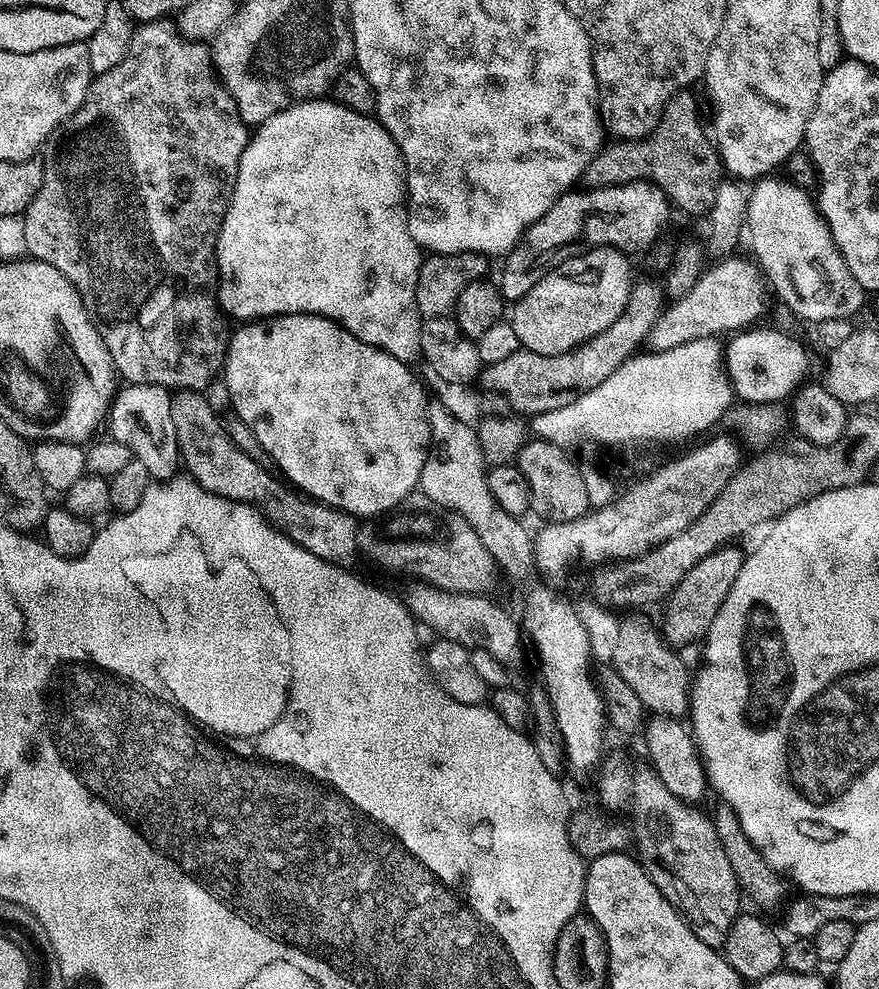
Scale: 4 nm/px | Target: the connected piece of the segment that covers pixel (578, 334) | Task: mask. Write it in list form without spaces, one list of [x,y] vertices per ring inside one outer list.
[[[592,246],[550,270],[550,274],[543,276],[521,300],[511,305],[510,322],[514,326],[514,334],[518,334],[521,349],[551,356],[566,354],[572,348],[585,344],[587,340],[606,330],[606,326],[613,324],[622,314],[632,293],[634,275],[632,276],[628,260],[629,257],[618,248]]]

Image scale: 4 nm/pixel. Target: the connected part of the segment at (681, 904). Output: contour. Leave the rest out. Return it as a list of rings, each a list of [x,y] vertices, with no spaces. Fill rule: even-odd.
[[[640,770],[635,773],[630,805],[630,813],[632,812],[630,825],[633,830],[635,855],[644,865],[654,886],[662,890],[664,897],[683,916],[690,930],[694,930],[694,934],[698,934],[698,938],[702,938],[706,946],[720,950],[723,949],[732,924],[741,911],[742,893],[734,878],[734,870],[730,870],[730,858],[726,858],[726,850],[722,850],[722,842],[718,842],[716,827],[712,825],[707,815],[704,817],[696,808],[699,807],[670,794],[670,790],[662,786],[662,778],[658,778],[655,772]]]

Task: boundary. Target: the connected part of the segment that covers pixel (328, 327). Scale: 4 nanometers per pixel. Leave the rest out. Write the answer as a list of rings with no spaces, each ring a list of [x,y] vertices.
[[[305,312],[302,314],[290,314],[289,316],[271,315],[262,320],[254,320],[245,323],[243,326],[237,328],[240,329],[238,329],[233,336],[231,333],[230,339],[228,340],[228,350],[224,353],[224,366],[222,369],[222,379],[229,390],[230,408],[231,410],[233,409],[236,411],[233,412],[235,419],[241,420],[246,424],[246,426],[250,426],[250,430],[254,432],[255,437],[261,442],[267,454],[270,454],[270,458],[273,459],[275,467],[279,469],[280,472],[281,470],[284,471],[284,473],[282,473],[283,479],[287,481],[289,485],[295,486],[301,493],[303,493],[305,497],[311,498],[322,504],[329,504],[331,508],[341,508],[344,512],[348,512],[351,514],[351,516],[355,516],[357,518],[376,518],[381,514],[386,514],[395,506],[395,504],[402,502],[406,497],[411,495],[412,492],[417,491],[420,483],[420,475],[422,474],[422,466],[426,462],[428,450],[432,442],[432,431],[428,425],[428,406],[430,400],[429,397],[424,397],[424,392],[426,394],[425,385],[422,383],[421,377],[417,375],[417,373],[416,377],[415,374],[411,372],[413,369],[409,367],[409,365],[403,364],[402,361],[400,361],[398,358],[394,358],[390,354],[386,354],[384,351],[382,351],[382,349],[377,348],[374,344],[362,342],[359,336],[350,334],[341,326],[341,324],[336,323],[334,320],[328,320],[322,315],[311,316]]]

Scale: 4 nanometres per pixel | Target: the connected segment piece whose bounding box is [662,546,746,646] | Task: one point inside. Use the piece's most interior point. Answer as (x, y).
(693, 605)

